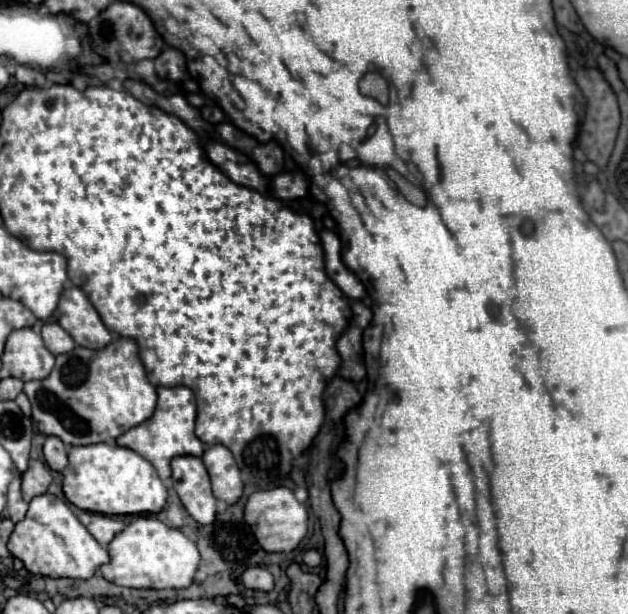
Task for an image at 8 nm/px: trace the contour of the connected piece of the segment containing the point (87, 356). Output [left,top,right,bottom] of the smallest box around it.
[25,338,157,446]

